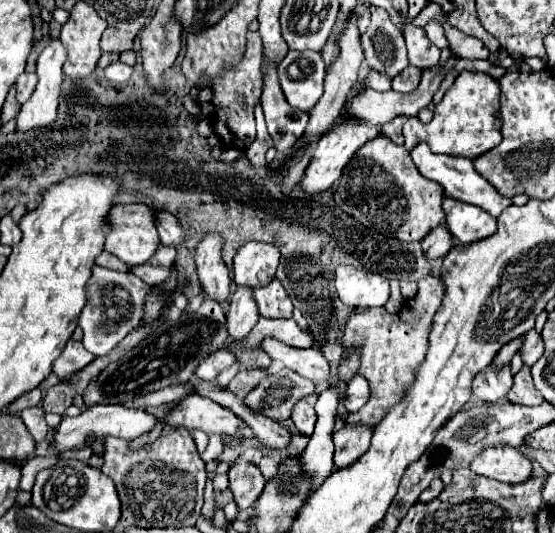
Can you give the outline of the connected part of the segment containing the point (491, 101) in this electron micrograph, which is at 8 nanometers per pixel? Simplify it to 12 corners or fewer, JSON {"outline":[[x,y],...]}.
{"outline":[[461,72],[426,125],[405,122],[409,153],[475,160],[501,142],[499,84]]}

